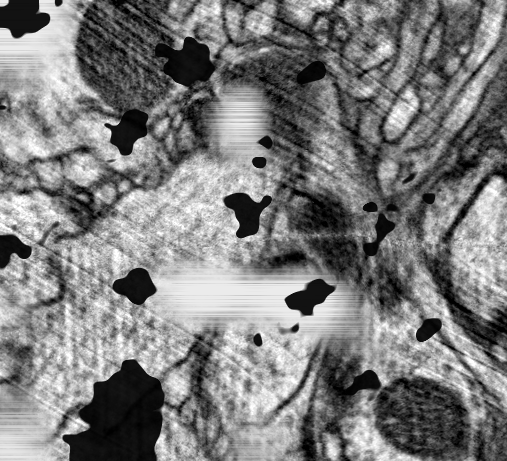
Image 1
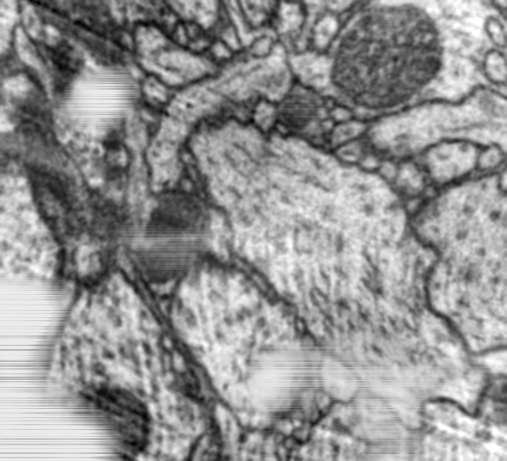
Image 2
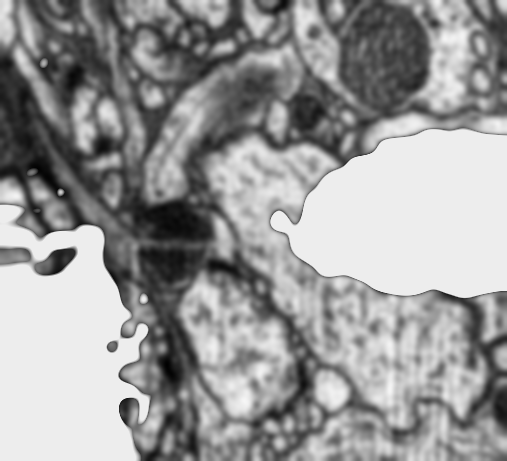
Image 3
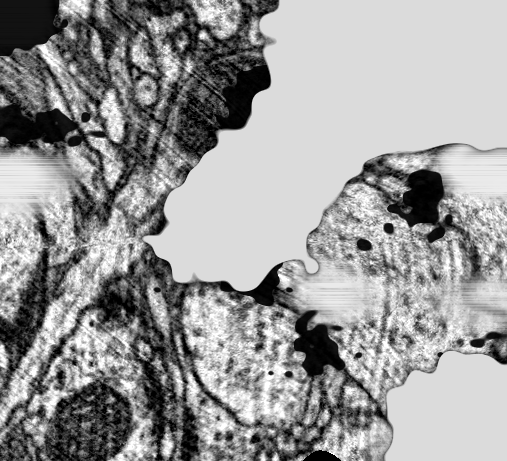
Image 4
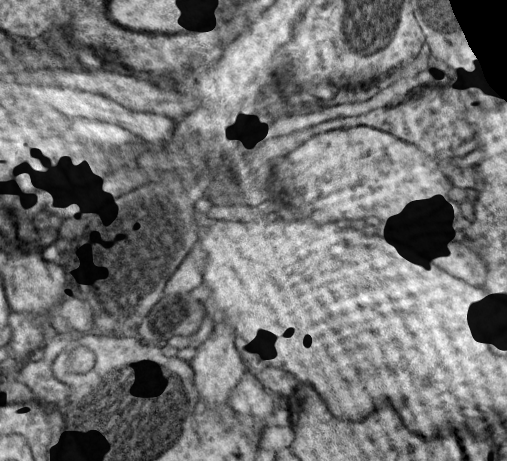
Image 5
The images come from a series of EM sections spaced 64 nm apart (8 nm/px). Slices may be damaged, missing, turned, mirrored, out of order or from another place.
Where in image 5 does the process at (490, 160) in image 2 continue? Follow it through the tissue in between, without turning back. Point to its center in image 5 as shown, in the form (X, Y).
(275, 439)

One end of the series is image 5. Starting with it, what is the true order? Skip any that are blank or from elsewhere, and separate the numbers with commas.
5, 4, 1, 3, 2

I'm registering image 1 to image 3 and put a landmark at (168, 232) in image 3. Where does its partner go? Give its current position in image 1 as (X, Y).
(334, 220)

